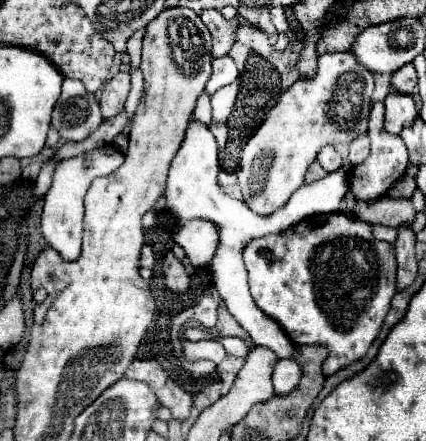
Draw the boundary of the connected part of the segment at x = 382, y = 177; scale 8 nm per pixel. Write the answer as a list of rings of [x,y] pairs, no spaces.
[[[375,103],[373,109],[371,109],[371,115],[369,115],[369,131],[367,131],[369,139],[371,139],[371,153],[369,153],[369,157],[361,165],[353,167],[347,173],[349,189],[353,191],[355,201],[367,201],[367,203],[371,203],[371,201],[377,201],[377,199],[385,197],[387,191],[389,191],[389,187],[397,179],[401,179],[405,175],[405,169],[407,169],[407,157],[409,157],[407,147],[405,147],[405,143],[403,143],[401,137],[389,135],[383,129],[383,113],[385,113],[383,103]]]

